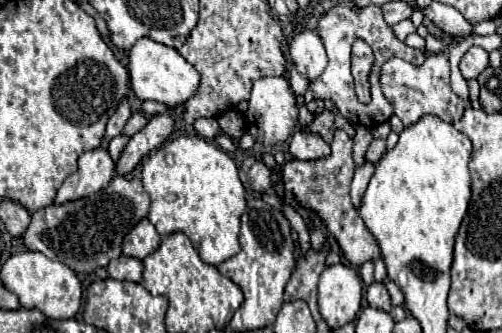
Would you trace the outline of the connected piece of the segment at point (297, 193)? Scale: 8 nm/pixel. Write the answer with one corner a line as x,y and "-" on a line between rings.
337,130
335,132
335,140
331,142
331,156
327,158
319,158
313,162
303,162
303,160
291,160
283,166
281,178
283,178
283,186
285,192
289,192
295,202
309,210
315,212
323,224
327,226
327,230
333,234
333,238
337,240
345,260
359,268
363,262
375,262
379,260
379,246
375,242
375,238
369,234
369,230
365,228
361,216
357,214
355,206
351,204
351,180
353,180
353,170
355,170
355,162
353,162
353,140
343,132

